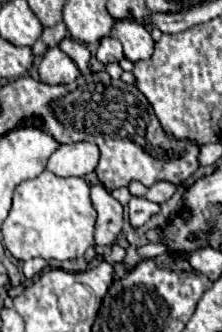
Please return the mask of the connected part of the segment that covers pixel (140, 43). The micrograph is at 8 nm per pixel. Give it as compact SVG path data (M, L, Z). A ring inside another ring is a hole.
M115 20L115 34L123 44L125 58L131 62L147 60L153 52L153 38L149 30L131 20Z

